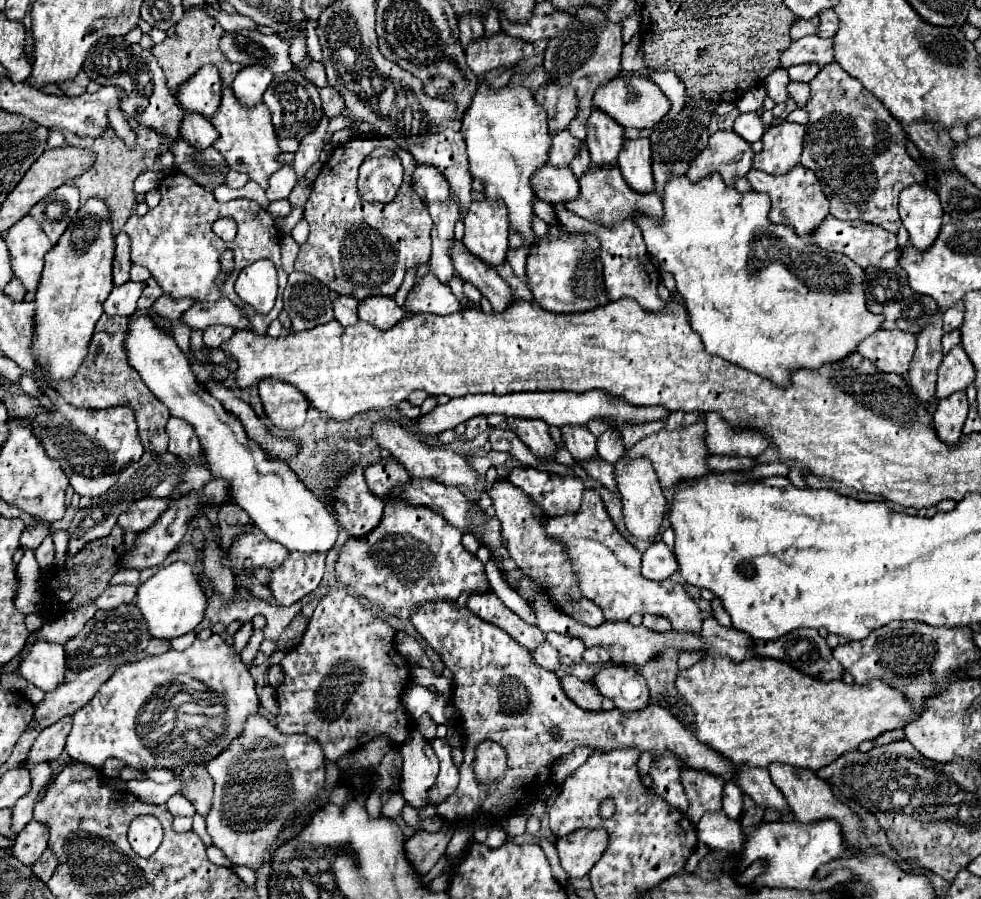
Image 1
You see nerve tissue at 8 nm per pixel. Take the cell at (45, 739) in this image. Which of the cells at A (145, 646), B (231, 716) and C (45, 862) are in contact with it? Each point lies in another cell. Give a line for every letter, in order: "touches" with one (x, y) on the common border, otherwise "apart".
A: touches (56, 721)
B: touches (68, 733)
C: apart

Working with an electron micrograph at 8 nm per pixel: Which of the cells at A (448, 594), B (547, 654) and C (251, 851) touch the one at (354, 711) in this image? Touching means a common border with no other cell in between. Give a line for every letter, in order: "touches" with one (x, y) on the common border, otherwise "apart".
A: touches (361, 598)
B: apart
C: touches (300, 733)

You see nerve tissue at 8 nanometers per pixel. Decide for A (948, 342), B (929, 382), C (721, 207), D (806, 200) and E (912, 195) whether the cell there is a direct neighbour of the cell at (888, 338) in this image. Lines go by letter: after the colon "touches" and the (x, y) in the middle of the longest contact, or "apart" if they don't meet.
A: apart
B: touches (913, 355)
C: touches (868, 337)
D: apart
E: apart

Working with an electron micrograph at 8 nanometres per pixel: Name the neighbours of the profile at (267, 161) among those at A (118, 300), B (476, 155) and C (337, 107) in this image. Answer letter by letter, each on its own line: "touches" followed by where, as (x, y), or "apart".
A: apart
B: apart
C: apart

